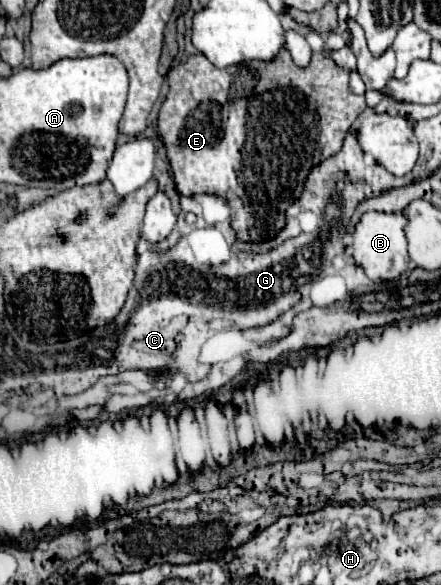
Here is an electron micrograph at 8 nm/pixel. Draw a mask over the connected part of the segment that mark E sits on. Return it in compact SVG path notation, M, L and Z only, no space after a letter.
M283 50L275 62L245 62L243 66L215 68L203 54L189 56L171 68L169 94L159 112L159 134L173 172L175 190L181 196L215 194L231 208L231 228L241 242L265 242L285 228L287 208L293 206L311 168L335 156L357 116L367 108L363 96L349 92L349 72L323 54L313 54L307 68L293 64Z

